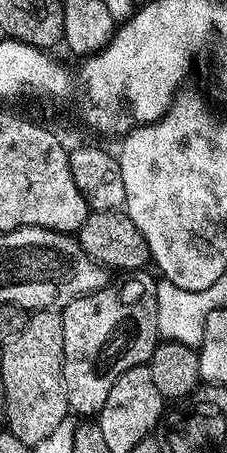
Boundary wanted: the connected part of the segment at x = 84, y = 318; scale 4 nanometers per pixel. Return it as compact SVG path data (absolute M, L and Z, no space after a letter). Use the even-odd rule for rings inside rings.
M136 270L126 277L124 284L119 284L116 288L112 286L104 286L97 289L93 294L77 298L73 302L69 302L67 307L62 309L63 329L65 330L65 354L63 355L63 381L65 382L65 394L67 395L67 407L76 417L79 418L95 418L98 417L101 406L105 406L105 398L109 398L109 390L113 390L113 382L117 382L117 378L121 378L121 374L125 374L125 370L129 370L133 366L141 366L150 361L153 350L161 342L159 327L157 326L157 280L154 275L150 276L150 271Z

